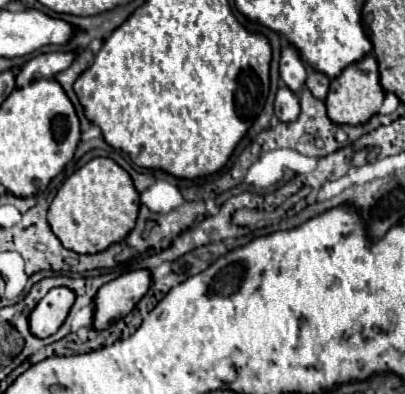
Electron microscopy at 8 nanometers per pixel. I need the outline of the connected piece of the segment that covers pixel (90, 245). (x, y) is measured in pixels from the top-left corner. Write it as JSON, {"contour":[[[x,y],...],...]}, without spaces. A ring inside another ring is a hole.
{"contour":[[[96,157],[68,177],[58,189],[48,209],[48,223],[66,249],[80,255],[92,255],[108,249],[112,243],[126,239],[136,225],[138,209],[140,197],[130,175],[112,159]]]}

